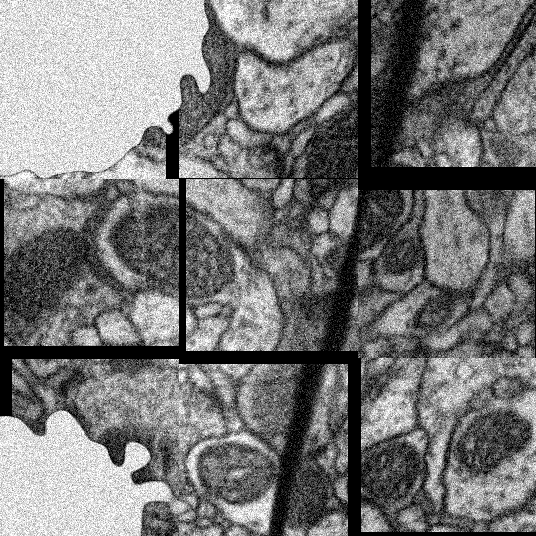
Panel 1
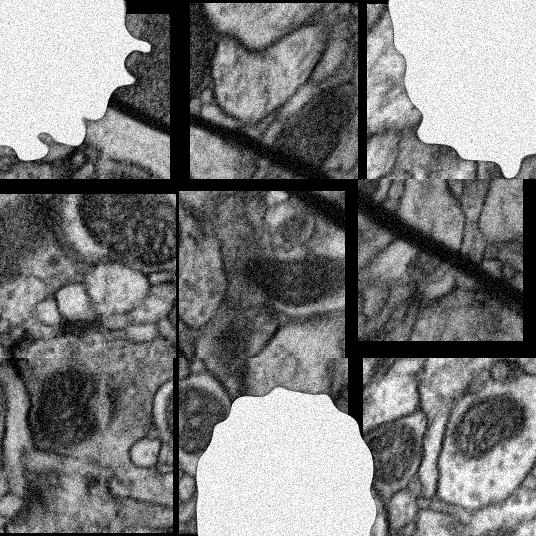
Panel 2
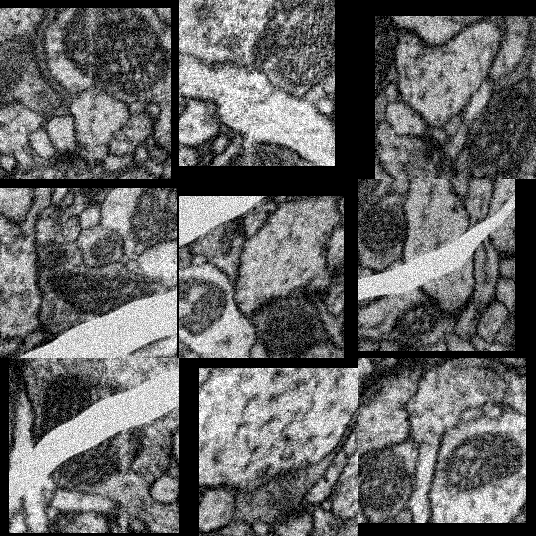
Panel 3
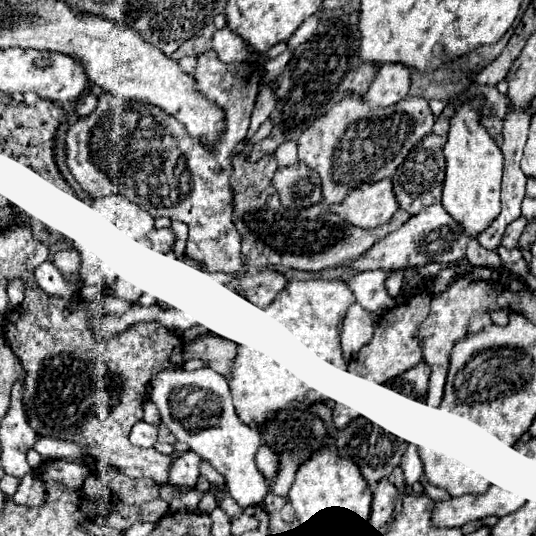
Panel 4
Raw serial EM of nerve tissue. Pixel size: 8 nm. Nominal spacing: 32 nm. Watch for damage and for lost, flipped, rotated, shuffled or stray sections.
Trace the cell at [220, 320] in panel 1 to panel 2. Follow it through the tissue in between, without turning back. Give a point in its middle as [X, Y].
[158, 306]

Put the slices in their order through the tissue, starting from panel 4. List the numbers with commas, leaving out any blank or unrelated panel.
4, 3, 2, 1

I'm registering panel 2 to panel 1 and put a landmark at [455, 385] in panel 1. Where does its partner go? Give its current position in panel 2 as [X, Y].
[457, 367]

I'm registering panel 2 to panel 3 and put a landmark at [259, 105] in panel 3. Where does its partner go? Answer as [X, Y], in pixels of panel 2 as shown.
[115, 119]

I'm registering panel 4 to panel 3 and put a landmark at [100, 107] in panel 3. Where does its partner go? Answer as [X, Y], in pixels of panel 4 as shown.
[125, 216]

